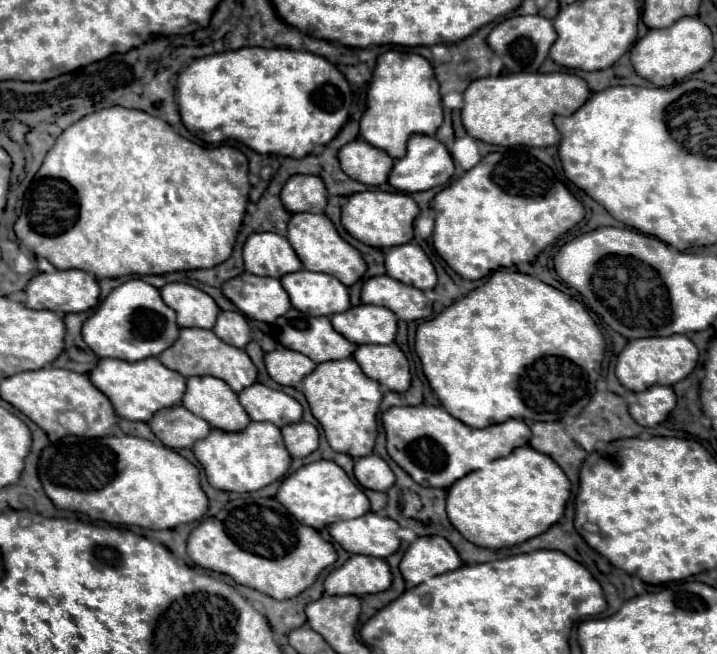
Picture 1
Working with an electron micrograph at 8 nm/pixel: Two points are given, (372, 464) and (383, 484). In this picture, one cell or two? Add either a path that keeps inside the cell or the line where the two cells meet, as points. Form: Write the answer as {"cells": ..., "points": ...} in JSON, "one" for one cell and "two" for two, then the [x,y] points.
{"cells":"one","points":[[378,474]]}

